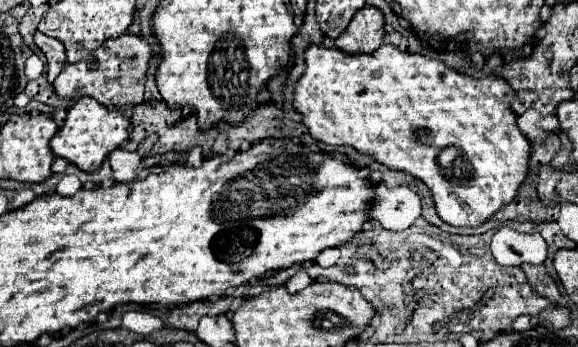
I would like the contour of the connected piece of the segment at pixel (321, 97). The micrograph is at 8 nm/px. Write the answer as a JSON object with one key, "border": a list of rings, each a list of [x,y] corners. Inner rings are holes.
{"border":[[[311,44],[305,52],[305,72],[295,86],[293,98],[295,110],[303,116],[303,124],[315,140],[331,146],[353,146],[391,170],[419,178],[431,190],[439,218],[451,226],[485,224],[501,206],[515,200],[529,174],[531,142],[519,130],[511,102],[513,92],[503,78],[487,76],[475,80],[447,68],[443,62],[423,54],[401,52],[391,44],[381,46],[373,56],[345,56],[337,48]],[[449,146],[459,148],[465,162],[441,166],[437,156]]]}

